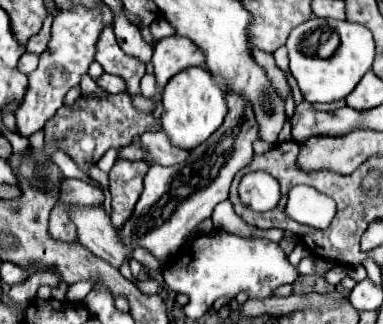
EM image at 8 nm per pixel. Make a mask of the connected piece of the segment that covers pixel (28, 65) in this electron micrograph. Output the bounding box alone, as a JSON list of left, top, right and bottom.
[18,54,38,74]

